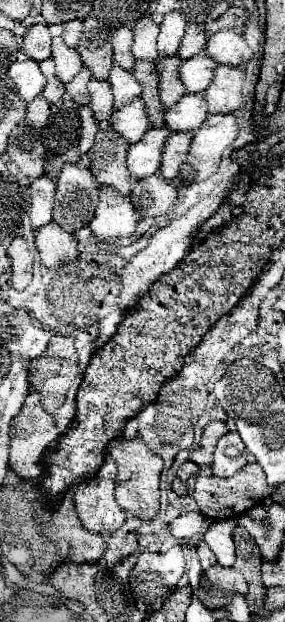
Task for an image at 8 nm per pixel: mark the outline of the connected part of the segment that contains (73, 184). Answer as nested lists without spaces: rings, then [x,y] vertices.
[[[65,164],[57,178],[57,192],[53,204],[53,222],[65,232],[85,228],[99,202],[99,184],[87,168]]]

